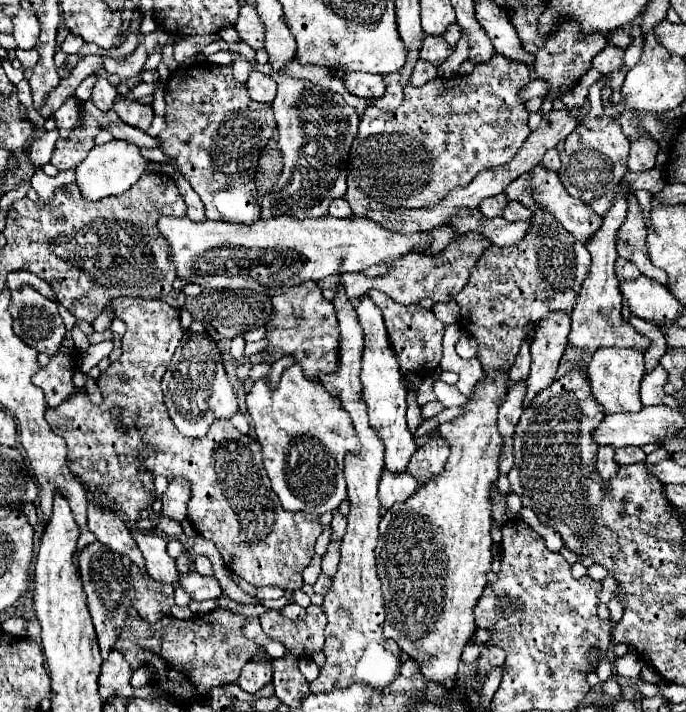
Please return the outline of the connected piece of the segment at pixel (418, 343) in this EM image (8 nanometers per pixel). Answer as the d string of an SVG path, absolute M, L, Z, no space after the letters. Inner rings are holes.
M371 290L368 292L368 295L381 309L381 313L383 313L389 345L397 353L401 375L417 373L417 375L425 377L427 373L433 373L435 369L439 369L441 355L443 355L443 351L441 351L441 339L443 339L445 327L435 317L435 313L431 309L421 307L421 305L407 305L405 307L405 305L393 303L393 299L389 299L389 295L385 295L385 293L381 293L378 290Z

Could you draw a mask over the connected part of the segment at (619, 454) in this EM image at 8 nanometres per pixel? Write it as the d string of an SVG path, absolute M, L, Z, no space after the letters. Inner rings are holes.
M623 447L621 451L615 451L615 463L619 467L631 465L631 463L641 463L645 461L645 453L639 447Z

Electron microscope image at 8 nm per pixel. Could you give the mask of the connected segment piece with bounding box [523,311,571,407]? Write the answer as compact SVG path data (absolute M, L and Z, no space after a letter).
M561 311L547 315L545 323L541 323L541 331L537 331L531 343L531 371L527 377L527 395L523 407L529 407L537 391L543 391L555 381L561 355L567 347L569 331L569 315Z

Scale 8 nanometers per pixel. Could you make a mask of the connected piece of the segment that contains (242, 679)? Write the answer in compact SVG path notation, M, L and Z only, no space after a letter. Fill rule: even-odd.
M249 661L237 679L237 687L241 687L247 693L257 693L267 683L271 683L271 661L267 663Z

